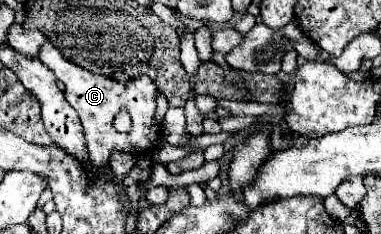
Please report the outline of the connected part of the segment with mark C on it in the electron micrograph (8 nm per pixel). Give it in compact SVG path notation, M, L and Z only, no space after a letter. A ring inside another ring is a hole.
M52 42L44 44L44 50L40 50L40 60L56 74L58 80L62 80L66 84L64 96L66 96L68 104L80 116L80 122L84 126L86 144L88 144L90 162L102 180L110 182L110 178L112 178L108 162L114 152L152 156L160 148L158 144L160 144L160 136L162 136L162 126L156 120L156 98L160 92L158 92L156 82L152 82L152 78L136 76L136 78L130 78L126 84L122 84L122 82L116 82L106 76L96 76L96 74L72 64L70 60L62 58L60 50L56 46L52 46ZM120 110L128 110L128 114L132 116L132 128L128 134L120 134L114 128L114 116Z

